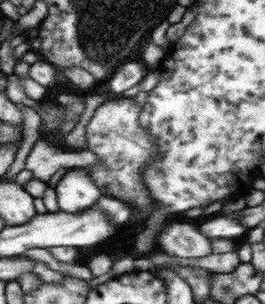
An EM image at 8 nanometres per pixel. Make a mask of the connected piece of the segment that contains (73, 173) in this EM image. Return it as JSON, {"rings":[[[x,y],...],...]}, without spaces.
{"rings":[[[83,167],[67,170],[56,186],[56,193],[59,210],[70,214],[88,212],[104,196],[90,171]]]}

